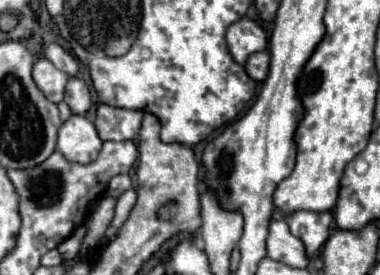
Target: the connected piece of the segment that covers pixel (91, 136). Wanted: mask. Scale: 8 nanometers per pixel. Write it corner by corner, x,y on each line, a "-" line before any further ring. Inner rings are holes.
71,115
59,129
57,151
71,163
93,163
101,145
95,125
83,115

